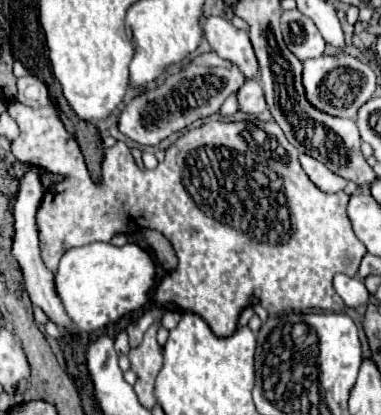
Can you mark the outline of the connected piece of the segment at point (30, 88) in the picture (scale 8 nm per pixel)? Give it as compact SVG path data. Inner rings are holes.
M36 75L20 77L18 79L18 95L16 95L16 101L24 103L28 107L46 107L46 105L50 105L48 87Z

